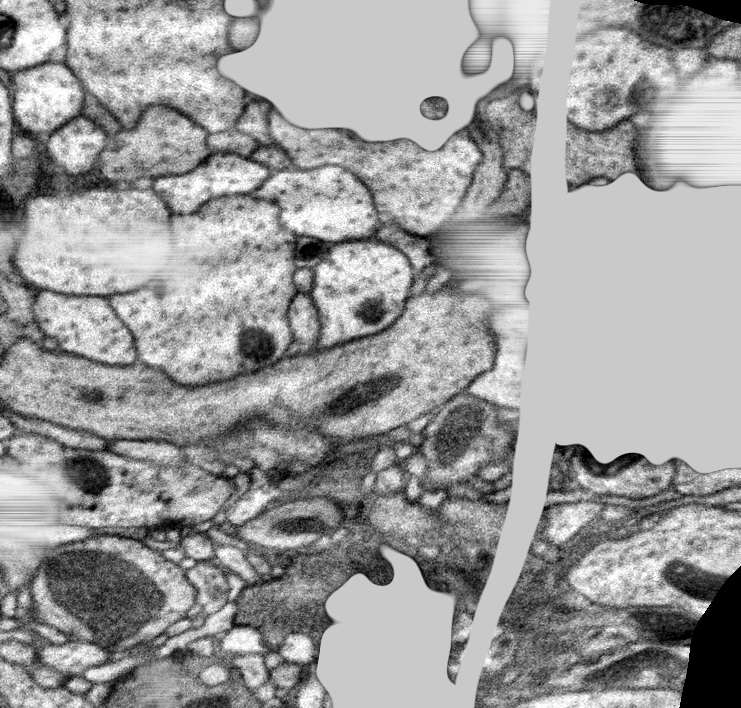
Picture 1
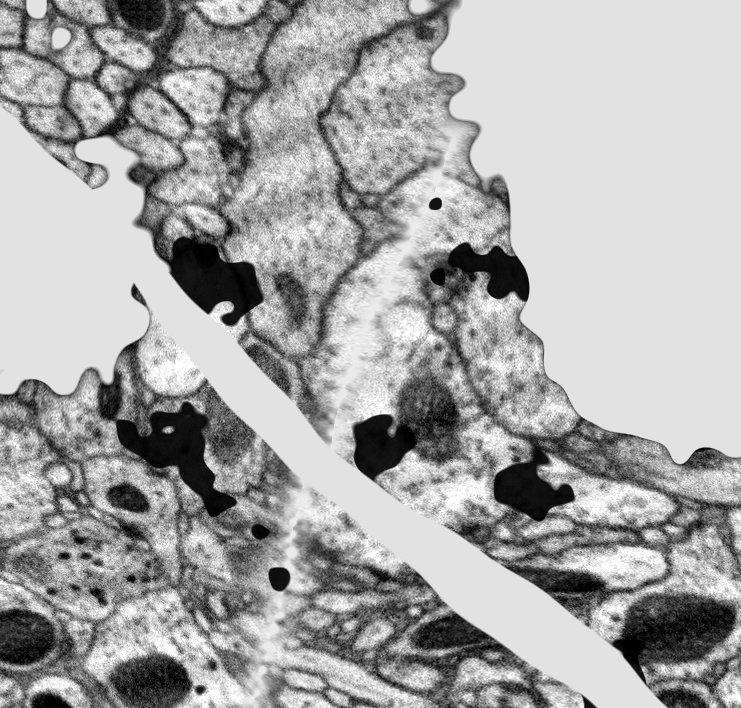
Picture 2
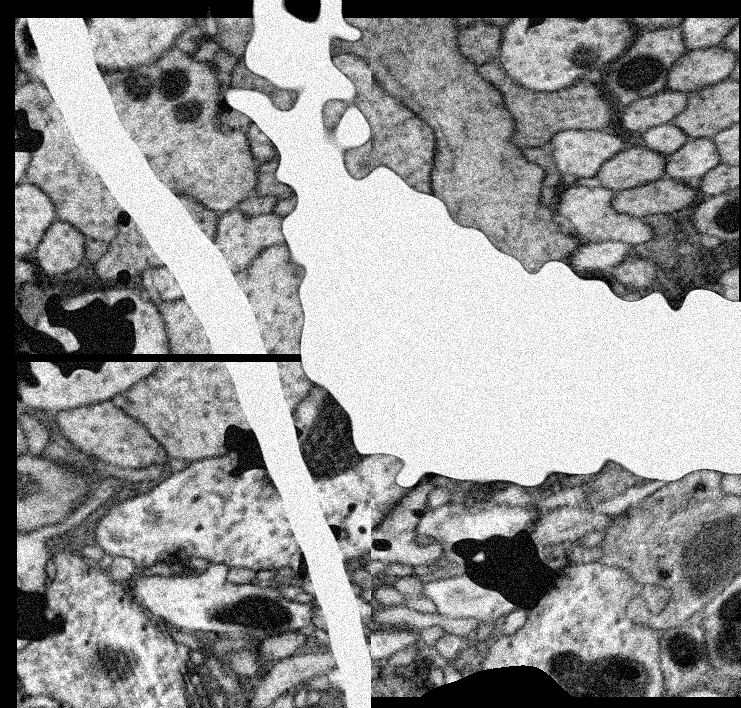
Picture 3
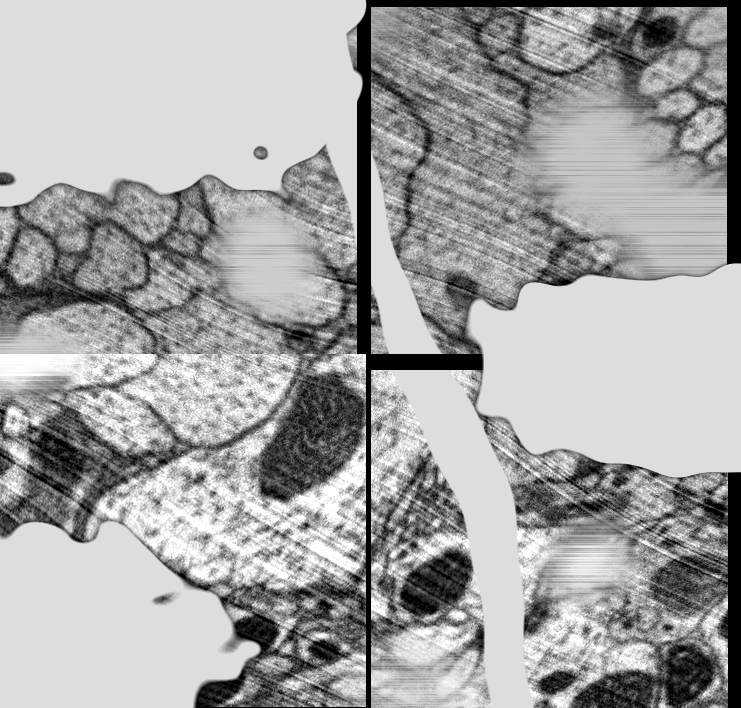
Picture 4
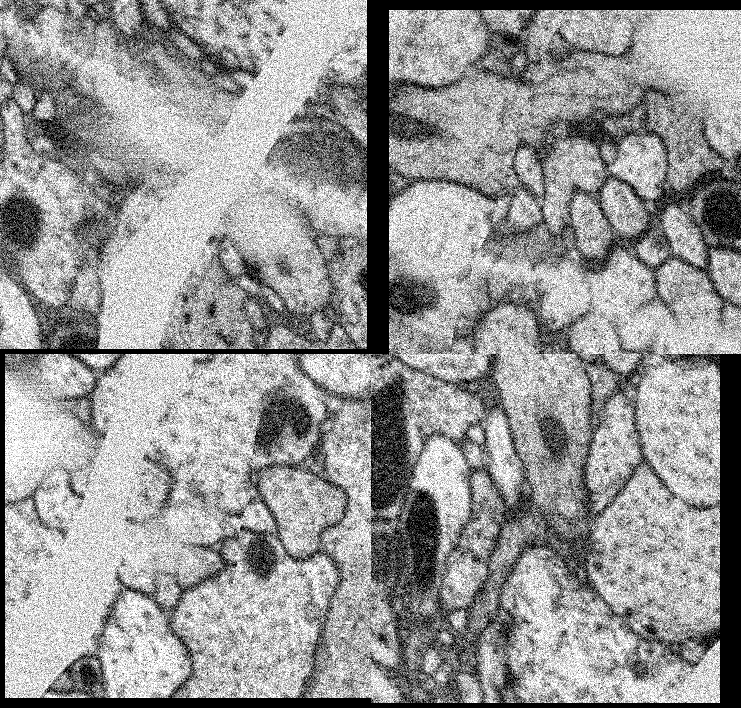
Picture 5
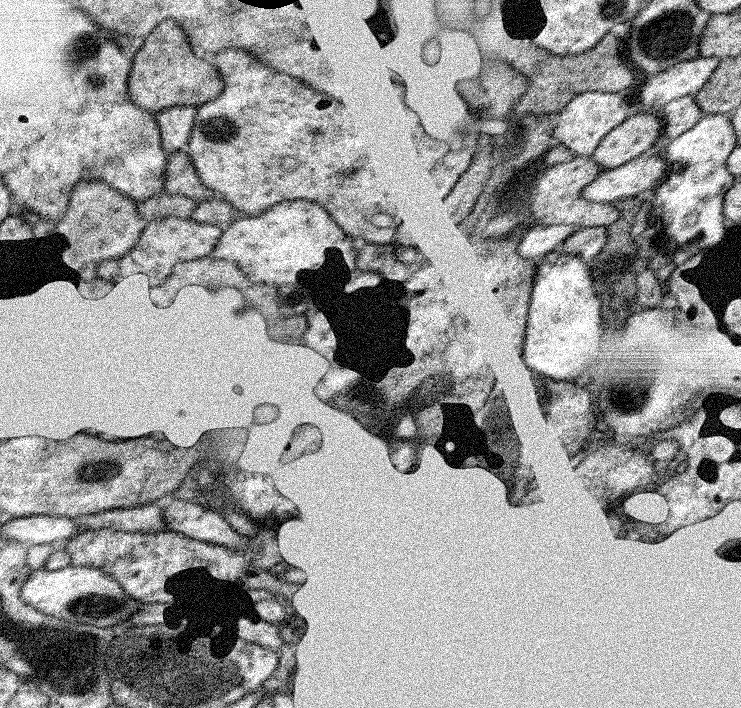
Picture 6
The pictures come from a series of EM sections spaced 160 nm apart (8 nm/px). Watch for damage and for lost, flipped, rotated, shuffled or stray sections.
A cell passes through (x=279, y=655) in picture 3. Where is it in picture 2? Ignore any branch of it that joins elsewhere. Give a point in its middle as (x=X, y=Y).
(x=421, y=678)

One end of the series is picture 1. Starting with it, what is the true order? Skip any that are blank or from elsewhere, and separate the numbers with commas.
1, 6, 5, 2, 3, 4

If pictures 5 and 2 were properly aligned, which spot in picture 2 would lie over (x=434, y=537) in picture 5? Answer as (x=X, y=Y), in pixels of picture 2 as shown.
(x=586, y=571)

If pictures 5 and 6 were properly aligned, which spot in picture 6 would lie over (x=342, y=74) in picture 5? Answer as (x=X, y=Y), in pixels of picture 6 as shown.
(x=408, y=402)

